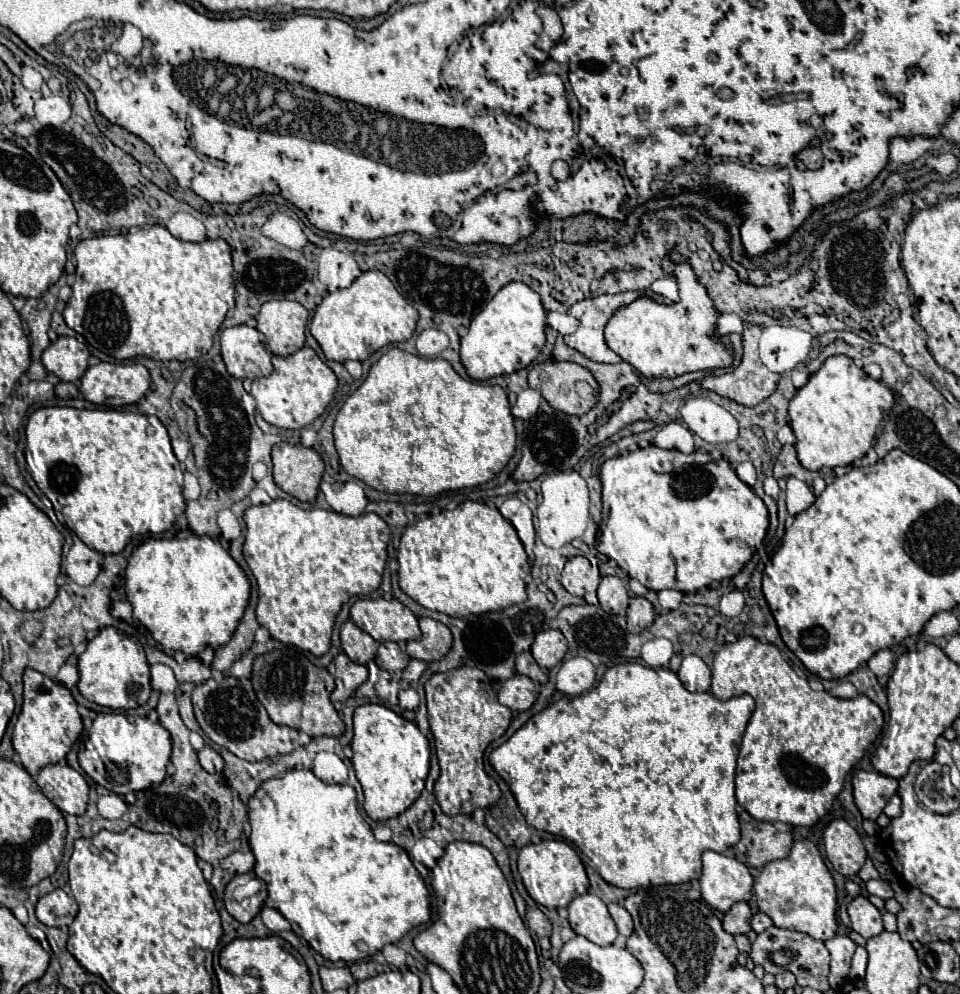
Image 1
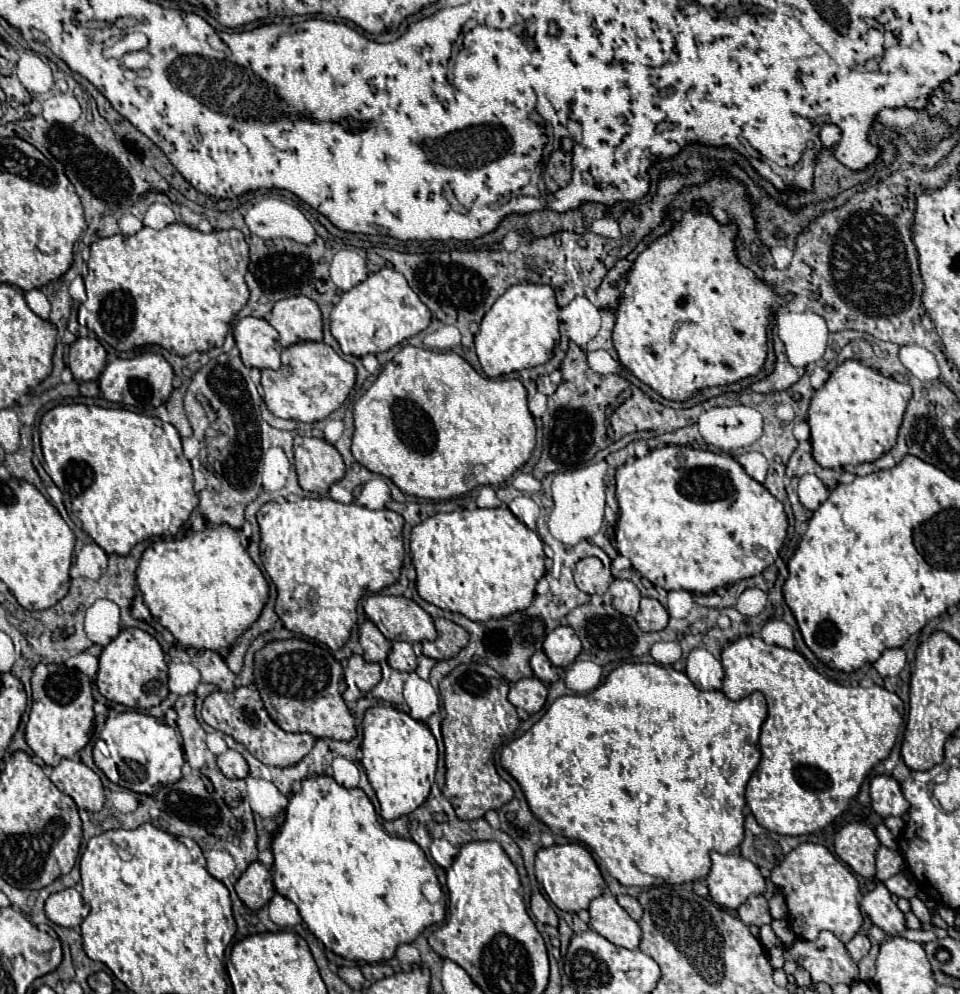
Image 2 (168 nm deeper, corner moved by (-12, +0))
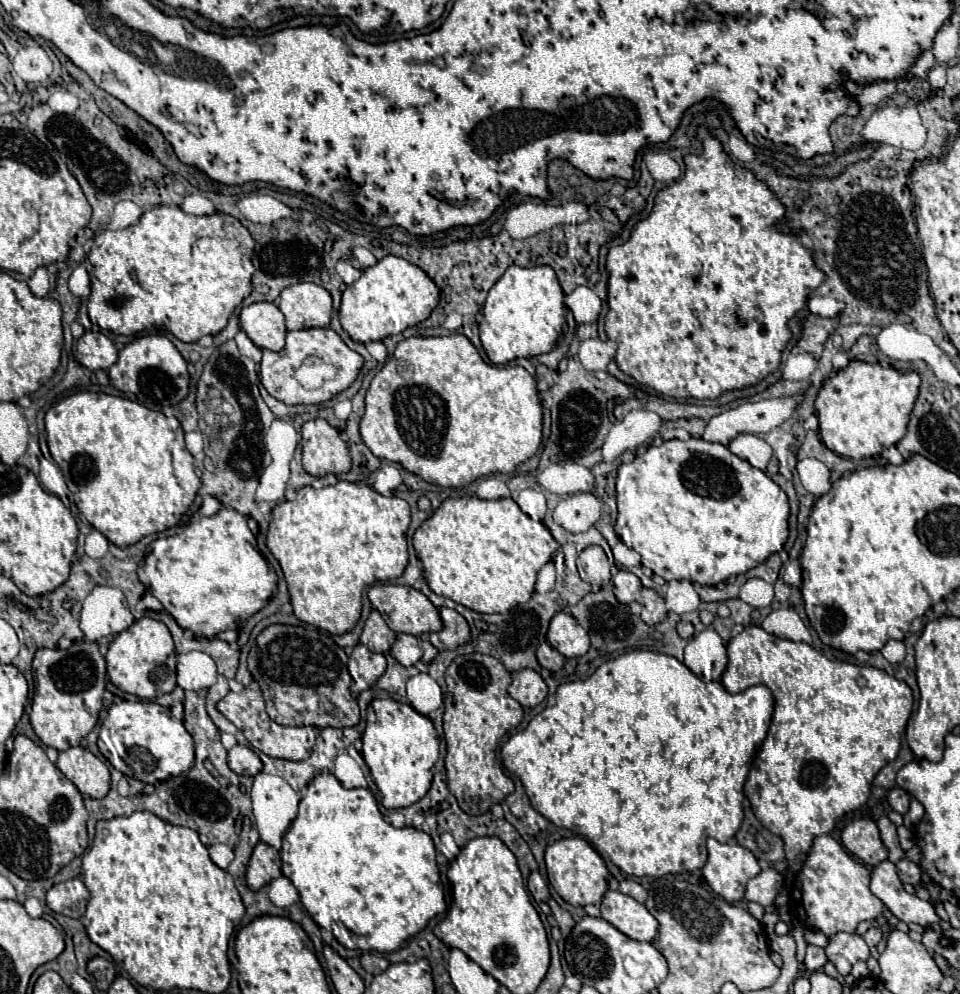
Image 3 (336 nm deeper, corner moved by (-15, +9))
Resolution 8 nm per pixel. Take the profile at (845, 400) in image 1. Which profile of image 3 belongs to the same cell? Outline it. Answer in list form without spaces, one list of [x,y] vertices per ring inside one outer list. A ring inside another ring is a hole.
[[[852,362],[848,368],[828,378],[816,396],[822,442],[832,452],[850,460],[878,456],[884,448],[890,448],[904,438],[918,388],[920,376],[914,370],[900,372],[896,368],[882,368],[880,364]]]

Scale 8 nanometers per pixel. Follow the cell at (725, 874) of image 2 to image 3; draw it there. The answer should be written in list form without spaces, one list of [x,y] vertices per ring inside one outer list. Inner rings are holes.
[[[714,838],[706,842],[708,860],[702,868],[702,876],[708,886],[726,902],[738,902],[744,898],[746,882],[760,872],[754,854],[740,844],[722,844]]]

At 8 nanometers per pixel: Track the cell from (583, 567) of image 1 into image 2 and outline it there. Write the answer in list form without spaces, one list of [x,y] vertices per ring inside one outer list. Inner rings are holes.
[[[585,557],[577,563],[575,571],[575,583],[581,591],[585,591],[587,595],[595,595],[595,593],[605,593],[613,581],[611,571],[601,563],[601,559],[597,557]]]

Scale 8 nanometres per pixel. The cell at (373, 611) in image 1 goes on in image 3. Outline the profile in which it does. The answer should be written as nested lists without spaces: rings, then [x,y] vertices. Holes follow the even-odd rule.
[[[374,584],[368,590],[368,598],[394,632],[406,632],[412,636],[420,636],[424,632],[440,632],[442,630],[442,618],[438,614],[438,608],[420,590],[414,590],[412,586]]]

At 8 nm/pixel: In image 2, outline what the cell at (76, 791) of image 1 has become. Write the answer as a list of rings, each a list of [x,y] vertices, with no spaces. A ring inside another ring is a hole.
[[[63,759],[51,769],[51,781],[59,791],[69,795],[79,809],[101,811],[105,803],[103,783],[99,775],[79,759]]]

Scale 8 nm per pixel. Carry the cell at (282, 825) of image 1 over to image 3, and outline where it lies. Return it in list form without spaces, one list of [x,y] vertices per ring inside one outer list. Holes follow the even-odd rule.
[[[318,774],[300,800],[298,816],[282,842],[282,874],[296,886],[300,902],[320,928],[332,930],[346,948],[396,952],[402,942],[416,936],[430,918],[446,910],[436,850],[430,834],[416,828],[394,828],[382,818],[370,790],[346,790],[334,774]]]

